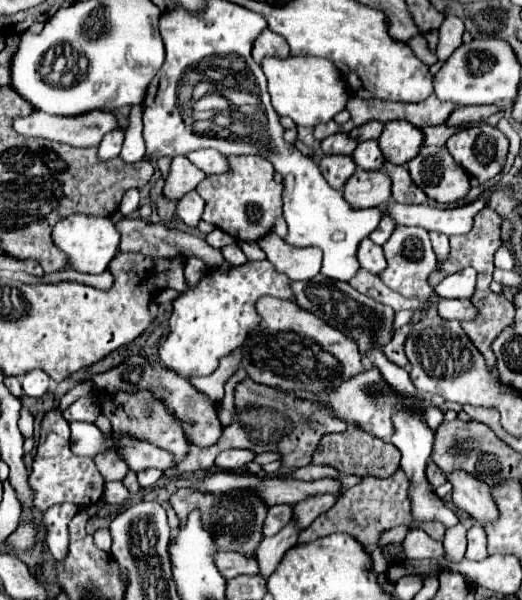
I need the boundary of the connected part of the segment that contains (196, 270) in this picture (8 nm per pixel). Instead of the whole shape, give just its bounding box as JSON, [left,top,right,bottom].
[184,257,206,287]

